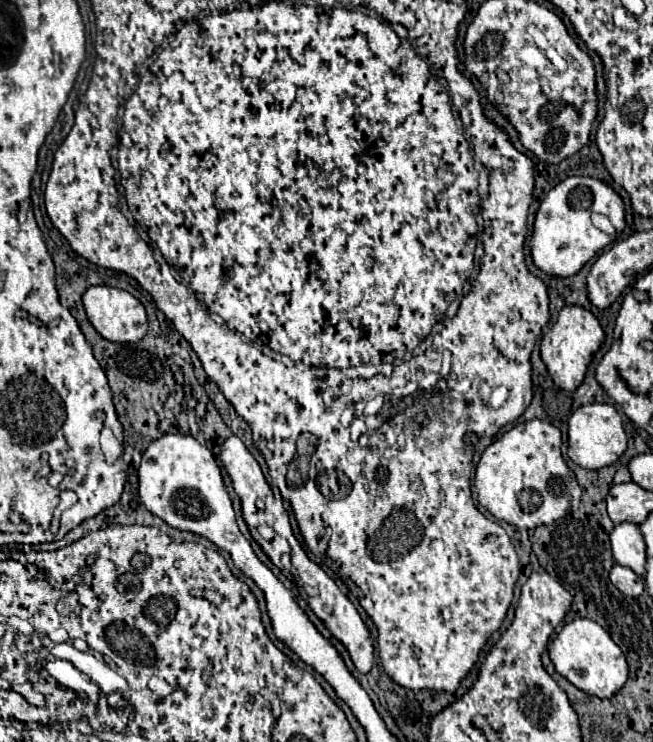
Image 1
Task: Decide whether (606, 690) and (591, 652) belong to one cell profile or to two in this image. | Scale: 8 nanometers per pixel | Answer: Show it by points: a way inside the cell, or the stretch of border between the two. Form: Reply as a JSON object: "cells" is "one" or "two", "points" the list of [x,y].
{"cells":"one","points":[[608,688],[609,679]]}

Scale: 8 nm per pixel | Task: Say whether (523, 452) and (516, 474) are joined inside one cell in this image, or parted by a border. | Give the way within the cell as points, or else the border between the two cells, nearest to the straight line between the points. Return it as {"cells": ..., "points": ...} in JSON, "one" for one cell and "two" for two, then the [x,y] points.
{"cells":"one","points":[[516,473]]}

